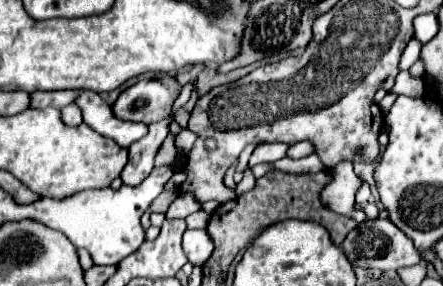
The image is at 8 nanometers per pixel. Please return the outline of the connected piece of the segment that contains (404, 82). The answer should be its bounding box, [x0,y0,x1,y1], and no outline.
[390,70,424,96]

